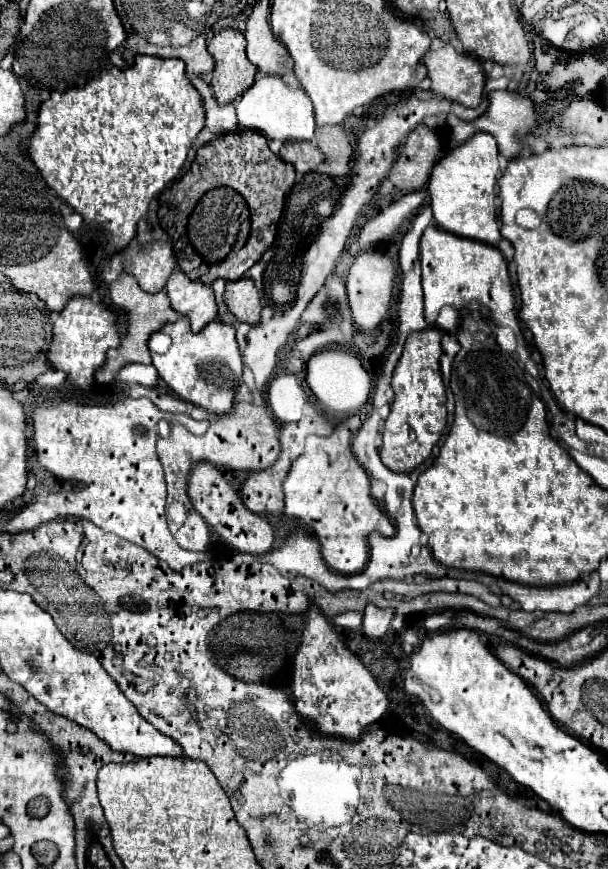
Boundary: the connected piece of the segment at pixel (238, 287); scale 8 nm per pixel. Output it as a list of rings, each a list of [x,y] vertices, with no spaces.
[[[239,278],[235,282],[225,284],[223,294],[229,310],[243,322],[257,324],[263,309],[260,291],[251,278]]]

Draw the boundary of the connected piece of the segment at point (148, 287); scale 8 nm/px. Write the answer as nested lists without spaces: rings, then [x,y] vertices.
[[[153,242],[147,248],[135,252],[127,270],[137,278],[145,292],[161,292],[171,276],[177,260],[171,242]]]

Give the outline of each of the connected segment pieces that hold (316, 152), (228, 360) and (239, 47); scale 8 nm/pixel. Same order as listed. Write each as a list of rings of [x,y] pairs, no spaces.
[[[285,142],[279,154],[285,162],[293,164],[299,174],[313,172],[323,162],[323,154],[313,142]]]
[[[181,316],[177,322],[163,326],[161,332],[169,334],[173,344],[165,354],[151,354],[153,366],[169,388],[185,402],[207,408],[211,414],[225,414],[231,410],[235,390],[241,384],[241,350],[235,340],[235,328],[219,320],[209,322],[201,332],[191,332],[189,318]]]
[[[225,28],[209,40],[207,50],[215,58],[211,88],[217,102],[235,102],[253,84],[257,72],[245,54],[245,36],[235,28]]]

